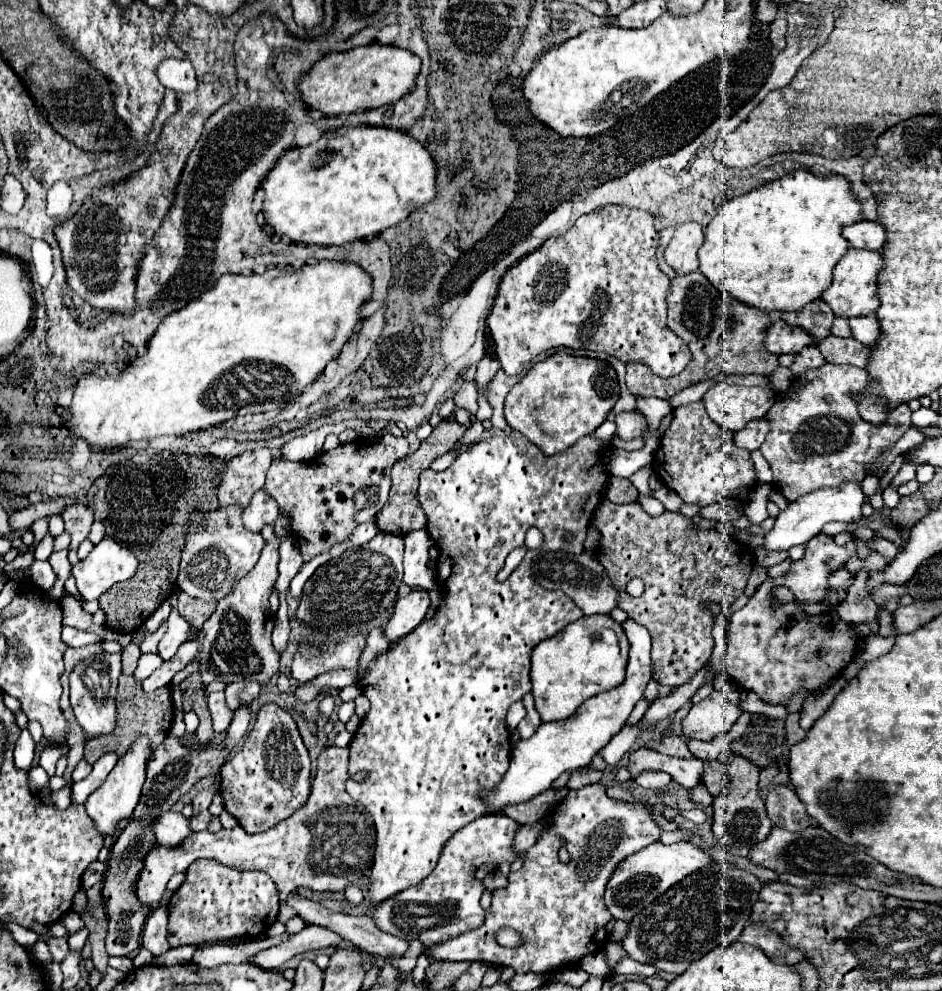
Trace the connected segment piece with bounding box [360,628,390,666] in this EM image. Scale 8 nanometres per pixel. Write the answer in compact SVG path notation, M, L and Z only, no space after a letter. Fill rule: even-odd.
M372 628L370 634L368 634L368 644L366 644L366 650L360 658L360 666L368 666L370 660L382 652L382 650L388 650L390 648L390 642L386 640L384 636L384 628Z

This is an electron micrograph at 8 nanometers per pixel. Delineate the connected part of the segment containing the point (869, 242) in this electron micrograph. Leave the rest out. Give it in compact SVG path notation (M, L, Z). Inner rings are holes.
M866 220L846 226L842 236L850 242L852 248L866 248L876 252L880 252L886 242L886 230L880 228L878 222L866 222Z

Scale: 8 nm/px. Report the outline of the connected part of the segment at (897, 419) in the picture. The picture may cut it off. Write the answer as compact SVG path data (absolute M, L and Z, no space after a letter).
M822 364L796 376L792 386L776 396L772 408L766 412L770 432L760 446L760 452L772 468L774 484L788 502L820 488L836 488L842 482L860 484L866 478L866 464L898 442L910 428L912 410L908 404L894 408L880 426L866 424L860 418L854 392L868 388L868 384L870 378L864 368Z

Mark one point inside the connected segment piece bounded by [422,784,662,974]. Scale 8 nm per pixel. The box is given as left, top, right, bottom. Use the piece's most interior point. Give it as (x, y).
(558, 909)

